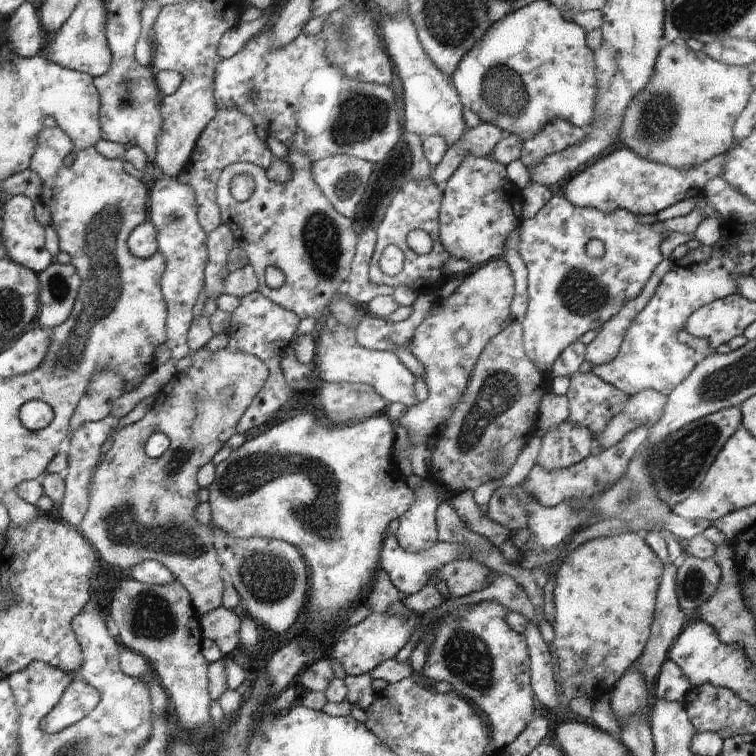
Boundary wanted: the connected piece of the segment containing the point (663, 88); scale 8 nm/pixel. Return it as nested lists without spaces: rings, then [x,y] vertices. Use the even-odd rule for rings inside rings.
[[[682,39],[665,44],[656,59],[651,80],[633,96],[627,109],[624,109],[619,139],[624,147],[658,164],[675,169],[696,167],[715,156],[727,153],[736,144],[733,126],[748,104],[752,87],[748,67],[716,62],[702,50],[688,49]]]

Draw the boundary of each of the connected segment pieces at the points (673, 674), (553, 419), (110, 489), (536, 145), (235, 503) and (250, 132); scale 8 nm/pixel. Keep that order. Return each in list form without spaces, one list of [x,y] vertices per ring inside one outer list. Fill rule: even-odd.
[[[667,659],[656,677],[654,699],[683,703],[691,688],[691,682],[682,672],[682,669],[677,664],[674,664],[674,661]]]
[[[551,391],[544,394],[540,401],[539,417],[535,436],[542,438],[551,428],[558,426],[568,418],[569,400],[566,396],[557,396]]]
[[[200,347],[191,356],[188,370],[177,373],[162,387],[155,396],[152,409],[142,419],[114,431],[112,448],[100,459],[87,486],[89,505],[79,531],[96,549],[100,563],[113,567],[118,574],[127,574],[145,560],[159,562],[188,591],[197,618],[222,607],[224,589],[220,577],[222,566],[213,545],[213,530],[194,518],[194,508],[200,504],[197,472],[211,462],[226,440],[241,431],[239,420],[264,386],[268,375],[268,367],[254,355],[232,352],[228,347],[212,352]],[[154,432],[162,432],[170,440],[168,449],[157,458],[148,457],[144,451],[146,441]]]
[[[564,119],[548,121],[530,140],[523,142],[523,151],[519,158],[531,170],[548,155],[577,145],[587,136],[587,128],[574,126]]]
[[[389,403],[384,414],[368,417],[358,422],[356,426],[346,426],[345,428],[344,426],[334,425],[333,423],[329,425],[329,428],[326,428],[324,424],[318,424],[314,415],[305,414],[304,412],[294,418],[284,420],[281,424],[273,426],[273,428],[270,428],[264,434],[256,436],[256,438],[247,440],[237,450],[232,451],[228,458],[215,466],[215,479],[207,488],[209,494],[207,502],[210,505],[211,524],[235,539],[249,539],[250,537],[280,539],[298,548],[306,562],[312,567],[310,576],[310,582],[312,582],[310,592],[312,594],[306,599],[306,606],[304,606],[304,609],[308,609],[309,614],[306,622],[307,629],[304,630],[304,633],[308,634],[308,637],[318,638],[318,641],[320,641],[320,631],[326,630],[327,632],[323,636],[323,642],[321,643],[332,643],[331,637],[338,630],[338,626],[334,623],[334,618],[338,620],[340,612],[346,610],[347,613],[351,614],[358,605],[366,602],[366,596],[373,585],[375,572],[380,570],[378,568],[378,560],[383,540],[388,532],[388,524],[394,518],[401,517],[408,511],[415,500],[415,492],[408,486],[406,476],[401,473],[401,470],[393,460],[395,422],[400,417],[403,417],[408,409],[409,407],[402,403]]]
[[[228,107],[217,111],[216,116],[200,133],[181,174],[176,176],[177,181],[187,184],[194,191],[198,222],[205,233],[212,232],[224,224],[216,202],[217,182],[224,168],[234,163],[248,161],[266,170],[272,162],[273,154],[268,148],[267,141],[261,140],[256,134],[256,127],[251,116],[245,115],[238,107]]]

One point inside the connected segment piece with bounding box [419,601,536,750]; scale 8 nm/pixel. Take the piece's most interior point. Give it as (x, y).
(472, 648)

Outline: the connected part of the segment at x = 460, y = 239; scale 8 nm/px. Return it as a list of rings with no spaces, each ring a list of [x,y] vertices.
[[[466,155],[456,172],[447,180],[441,198],[439,239],[448,254],[466,260],[474,268],[512,249],[512,229],[523,218],[522,190],[506,177],[506,167],[488,157]]]

